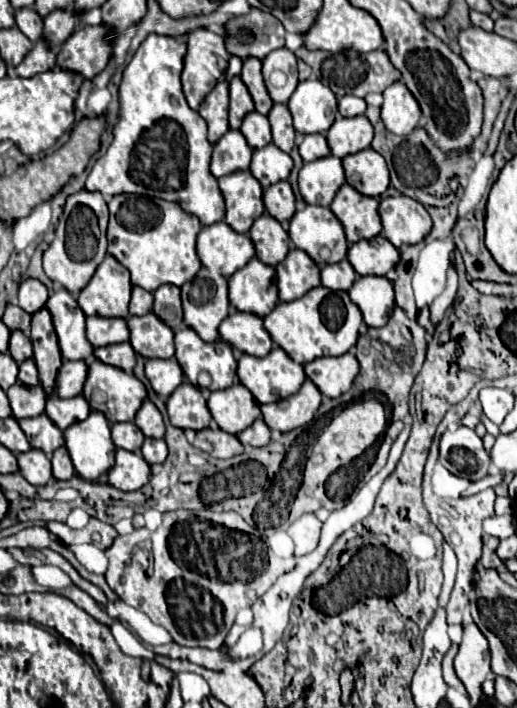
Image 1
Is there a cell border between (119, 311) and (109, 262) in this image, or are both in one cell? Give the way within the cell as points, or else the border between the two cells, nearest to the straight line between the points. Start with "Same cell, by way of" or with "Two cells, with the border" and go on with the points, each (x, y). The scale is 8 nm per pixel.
Same cell, by way of (114, 305)

